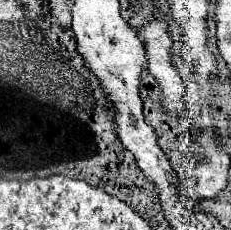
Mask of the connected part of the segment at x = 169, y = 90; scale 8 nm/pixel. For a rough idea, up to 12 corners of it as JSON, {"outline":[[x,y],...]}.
{"outline":[[163,19],[139,29],[163,107],[183,113],[185,85],[171,65],[171,35]]}

